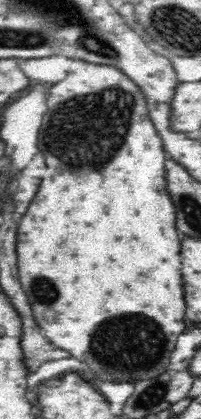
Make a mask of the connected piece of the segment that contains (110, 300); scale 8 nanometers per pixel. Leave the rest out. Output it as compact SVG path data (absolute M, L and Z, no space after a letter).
M83 59L73 72L67 72L67 76L61 82L53 84L53 96L47 100L49 112L43 116L43 126L40 126L41 130L38 134L39 150L47 162L47 174L43 176L39 192L35 194L33 202L29 204L27 212L21 216L16 226L19 282L33 306L33 314L39 326L45 328L47 338L53 344L61 346L63 350L69 350L75 358L83 362L91 362L93 366L101 366L99 372L103 374L103 378L99 380L115 378L115 380L138 381L163 374L170 364L169 356L173 346L178 336L185 330L185 322L183 322L185 302L183 302L183 280L181 280L183 256L181 256L181 238L175 226L175 206L167 189L165 162L168 155L161 135L149 117L147 96L143 93L143 89L117 66L87 62Z

